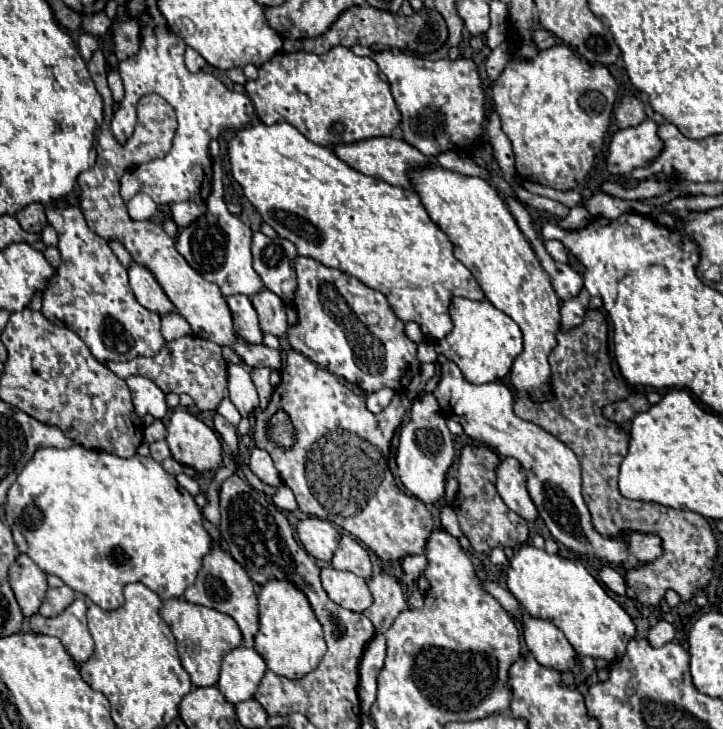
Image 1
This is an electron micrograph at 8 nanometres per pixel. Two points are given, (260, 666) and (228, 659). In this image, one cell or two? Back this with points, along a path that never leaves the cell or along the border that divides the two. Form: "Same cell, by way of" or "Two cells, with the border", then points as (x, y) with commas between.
Same cell, by way of (250, 659)

